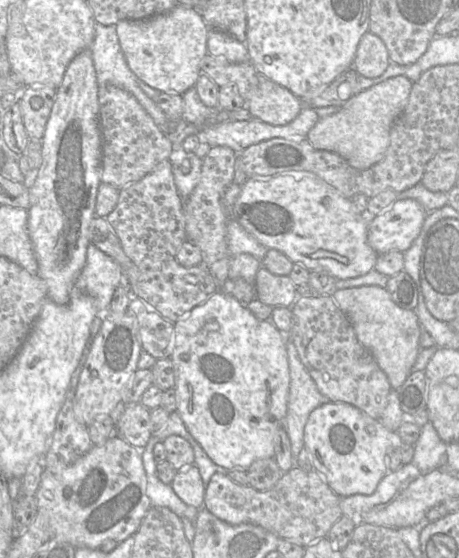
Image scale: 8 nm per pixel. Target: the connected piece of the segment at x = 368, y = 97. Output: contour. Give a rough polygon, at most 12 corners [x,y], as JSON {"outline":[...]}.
{"outline":[[395,76],[319,117],[307,140],[355,169],[386,153],[412,86]]}

